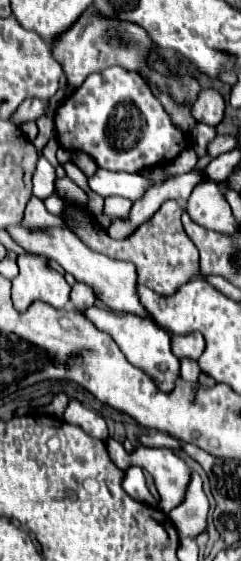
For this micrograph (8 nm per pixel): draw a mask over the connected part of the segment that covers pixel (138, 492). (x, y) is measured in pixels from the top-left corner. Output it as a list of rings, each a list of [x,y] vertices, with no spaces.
[[[129,467],[125,471],[125,479],[123,479],[125,487],[127,487],[127,493],[133,495],[133,499],[139,499],[139,501],[145,501],[145,503],[155,503],[153,495],[149,493],[149,489],[145,487],[145,475],[139,467]]]

